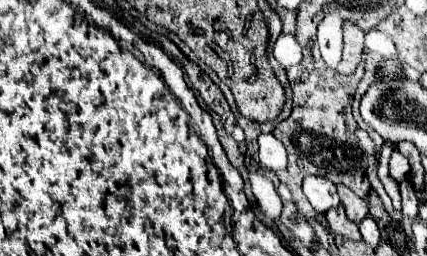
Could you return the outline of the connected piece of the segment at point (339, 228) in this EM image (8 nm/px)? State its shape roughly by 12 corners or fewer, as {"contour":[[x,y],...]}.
{"contour":[[343,206],[329,210],[329,228],[335,234],[361,240],[359,226],[347,218]]}

